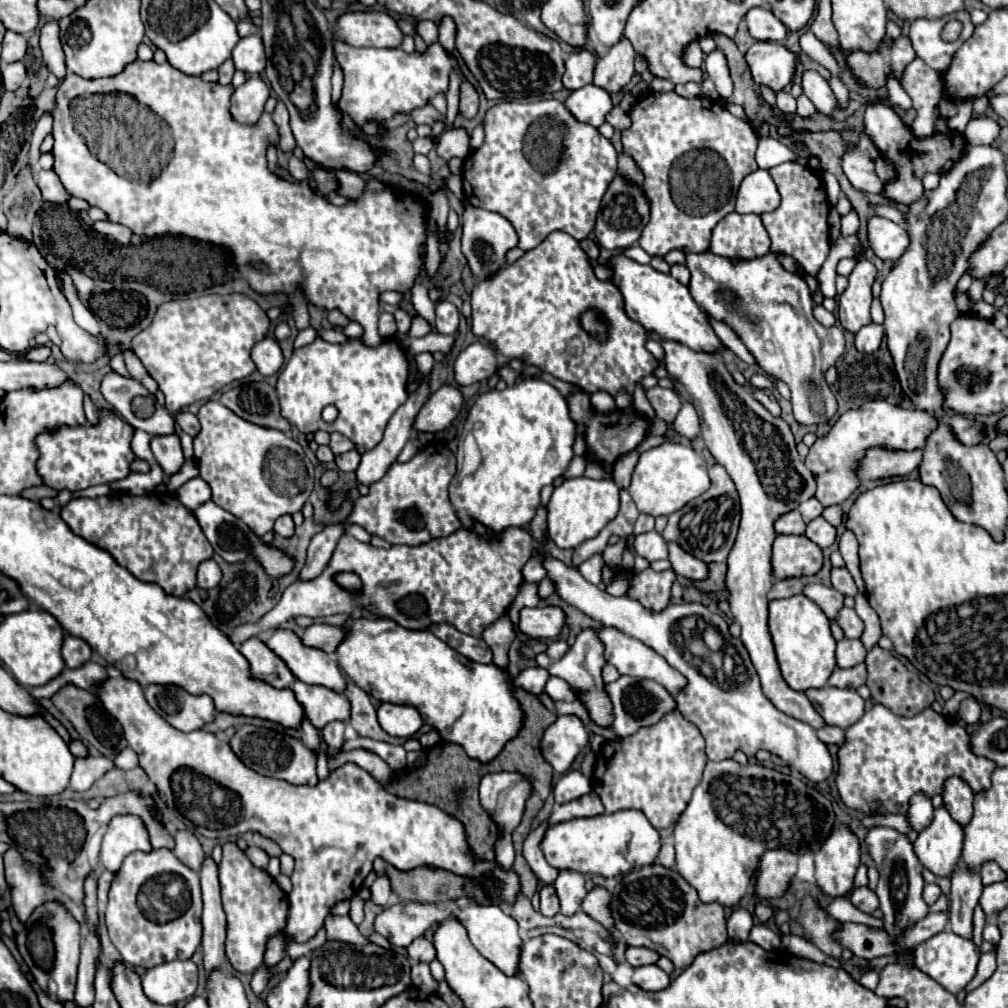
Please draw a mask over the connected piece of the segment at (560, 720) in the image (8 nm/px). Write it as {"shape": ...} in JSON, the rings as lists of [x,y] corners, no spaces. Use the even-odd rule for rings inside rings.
{"shape":[[[557,717],[541,739],[541,753],[551,763],[553,771],[565,773],[577,753],[587,745],[587,731],[579,717]]]}

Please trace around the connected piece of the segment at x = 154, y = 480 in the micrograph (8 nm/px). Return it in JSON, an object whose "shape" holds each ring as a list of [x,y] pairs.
{"shape":[[[153,463],[149,473],[131,473],[121,481],[113,481],[109,487],[113,491],[123,491],[129,495],[143,495],[143,493],[151,493],[161,481],[163,481],[163,473],[159,465]]]}

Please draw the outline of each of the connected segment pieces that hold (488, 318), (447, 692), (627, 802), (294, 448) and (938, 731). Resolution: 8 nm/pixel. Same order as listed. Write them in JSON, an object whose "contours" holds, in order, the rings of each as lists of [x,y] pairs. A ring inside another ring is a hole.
{"contours":[[[[555,231],[547,235],[535,249],[525,251],[521,259],[517,259],[513,265],[507,265],[493,273],[491,277],[479,279],[470,294],[471,298],[471,324],[473,333],[487,343],[491,343],[497,353],[509,357],[509,359],[521,359],[525,365],[533,365],[541,369],[543,373],[551,373],[553,377],[573,383],[581,387],[587,393],[607,391],[611,397],[625,391],[633,395],[635,385],[645,377],[651,375],[657,367],[655,357],[643,347],[647,333],[643,325],[637,321],[631,321],[625,315],[623,309],[623,297],[619,297],[619,289],[611,281],[599,281],[593,275],[593,269],[587,261],[585,251],[579,247],[577,239],[563,231]],[[589,307],[597,307],[609,321],[609,339],[607,343],[597,343],[591,335],[587,335],[579,325],[579,315],[587,311]],[[571,339],[581,339],[585,345],[585,353],[571,355],[567,351]]],[[[351,617],[343,627],[345,637],[337,647],[337,657],[345,675],[379,701],[417,707],[423,721],[437,729],[443,741],[463,745],[469,757],[491,761],[521,729],[523,713],[509,689],[507,671],[493,663],[473,663],[431,631],[415,633],[389,619]]],[[[679,709],[665,713],[659,723],[641,727],[637,733],[629,737],[619,737],[613,741],[605,741],[601,751],[597,753],[597,763],[593,769],[593,791],[603,801],[605,813],[617,813],[621,809],[639,809],[647,815],[655,829],[671,827],[687,807],[695,785],[701,781],[703,767],[707,763],[705,757],[705,741],[695,723],[687,721]]],[[[207,401],[199,409],[201,431],[195,437],[195,459],[201,479],[205,479],[213,491],[213,501],[231,511],[235,517],[245,521],[257,535],[265,535],[273,529],[281,515],[293,515],[303,509],[305,501],[313,491],[313,463],[307,459],[301,445],[277,429],[259,427],[243,421],[233,411],[223,407],[219,401]]],[[[873,705],[853,727],[847,731],[847,741],[839,749],[839,771],[837,771],[837,787],[843,803],[851,809],[871,811],[877,803],[881,803],[889,813],[907,815],[909,801],[913,795],[923,793],[929,799],[933,795],[941,795],[945,781],[949,777],[961,777],[973,793],[991,787],[991,773],[995,769],[995,761],[975,755],[971,749],[967,727],[961,723],[951,721],[949,717],[935,713],[931,707],[915,717],[899,717],[893,715],[883,705]]]]}

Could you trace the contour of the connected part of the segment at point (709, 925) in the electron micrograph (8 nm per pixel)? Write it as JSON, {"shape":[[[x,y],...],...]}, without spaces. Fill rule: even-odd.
{"shape":[[[659,863],[623,875],[611,891],[609,909],[613,931],[619,931],[627,945],[653,949],[671,959],[677,969],[691,965],[699,953],[727,943],[723,905],[703,903],[697,891],[675,869],[667,869]]]}

